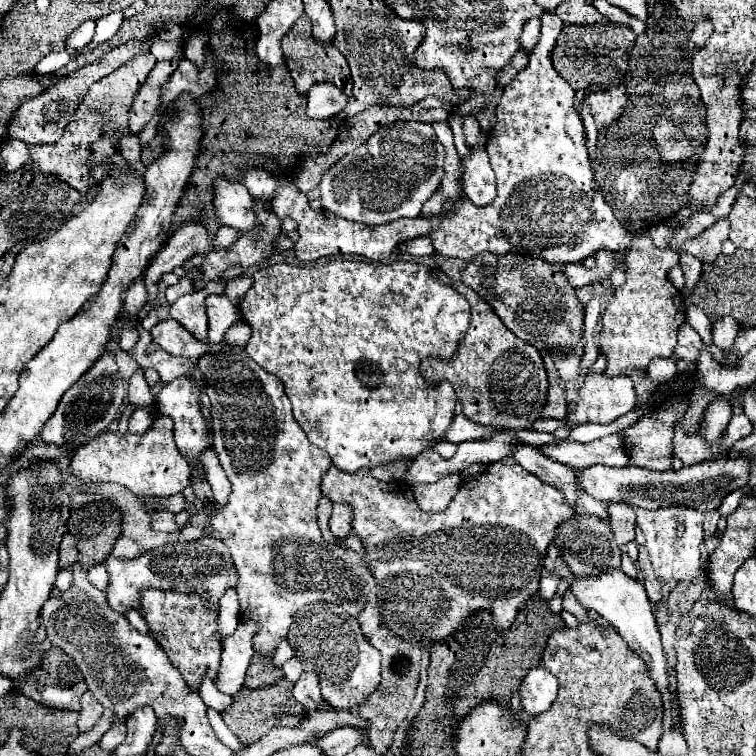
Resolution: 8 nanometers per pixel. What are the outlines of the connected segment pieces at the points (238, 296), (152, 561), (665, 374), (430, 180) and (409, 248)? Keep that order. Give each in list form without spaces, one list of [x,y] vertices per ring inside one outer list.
[[[236,277],[236,279],[232,279],[232,281],[226,283],[226,293],[224,295],[230,301],[234,301],[234,305],[240,305],[240,301],[244,299],[246,291],[250,289],[250,285],[252,285],[250,277]]]
[[[202,537],[190,543],[174,543],[154,551],[146,551],[134,559],[118,559],[110,555],[106,559],[110,583],[106,589],[108,605],[116,613],[126,613],[128,609],[142,611],[138,597],[142,589],[174,590],[184,594],[197,593],[206,601],[206,607],[219,611],[218,594],[223,595],[229,588],[236,588],[238,573],[223,541]]]
[[[672,355],[668,359],[660,359],[660,357],[654,359],[652,365],[650,365],[650,369],[648,369],[650,379],[658,381],[660,385],[666,383],[666,381],[670,381],[676,375],[676,359],[678,359],[676,355]]]
[[[398,121],[382,127],[362,147],[332,165],[318,185],[320,201],[324,209],[338,217],[366,225],[384,225],[400,217],[418,217],[422,205],[442,181],[442,165],[444,147],[438,143],[430,123]]]
[[[420,237],[420,239],[410,239],[406,243],[400,244],[400,251],[412,255],[412,257],[424,257],[424,255],[432,255],[434,251],[430,251],[430,239]]]

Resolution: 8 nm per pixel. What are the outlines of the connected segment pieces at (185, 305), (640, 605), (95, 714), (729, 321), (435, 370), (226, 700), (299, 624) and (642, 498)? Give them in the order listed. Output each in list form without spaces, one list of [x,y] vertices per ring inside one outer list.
[[[210,287],[182,295],[178,301],[170,305],[170,317],[176,319],[180,325],[184,325],[194,337],[206,339],[208,333],[208,321],[206,321],[206,297],[210,295]]]
[[[620,567],[618,569],[608,569],[604,575],[586,575],[586,577],[574,577],[570,581],[570,591],[574,593],[574,597],[578,599],[578,603],[588,609],[598,613],[602,619],[606,619],[616,631],[618,635],[624,637],[624,641],[630,645],[630,649],[634,649],[650,667],[650,675],[656,681],[660,693],[662,693],[662,701],[664,701],[664,709],[670,711],[674,709],[678,703],[676,699],[672,699],[672,689],[670,689],[670,679],[668,679],[668,671],[666,671],[666,653],[662,649],[662,641],[660,641],[660,633],[654,621],[654,613],[648,601],[648,595],[644,591],[644,585],[638,579],[628,577]]]
[[[86,691],[80,697],[80,703],[82,703],[82,709],[80,709],[80,719],[78,719],[78,729],[80,731],[90,731],[96,725],[96,721],[102,717],[104,709],[90,691]]]
[[[718,317],[718,321],[710,321],[710,333],[712,333],[712,343],[730,349],[736,333],[740,331],[738,323],[732,317]]]
[[[432,269],[432,275],[442,283],[456,287],[468,299],[472,307],[472,319],[466,337],[462,337],[462,341],[458,343],[454,357],[450,357],[450,361],[436,357],[422,359],[422,375],[428,381],[446,377],[454,385],[456,397],[462,401],[464,415],[470,421],[506,429],[528,429],[528,425],[540,417],[548,391],[548,379],[540,351],[506,329],[494,309],[490,309],[490,305],[470,287],[450,279],[442,269]]]
[[[208,678],[202,680],[199,695],[208,708],[225,711],[231,704],[232,698],[216,689],[214,682]]]
[[[318,603],[310,611],[296,613],[286,639],[294,649],[294,657],[302,661],[302,669],[318,675],[322,699],[334,709],[356,709],[380,683],[378,649],[374,649],[374,645],[370,645],[370,641],[364,637],[358,619],[348,615],[340,605]]]
[[[746,455],[738,457],[718,457],[714,461],[706,461],[702,465],[682,467],[678,471],[662,471],[654,473],[654,469],[638,469],[636,465],[628,465],[622,469],[594,465],[590,469],[582,469],[578,473],[578,481],[582,481],[582,489],[598,501],[624,501],[632,507],[642,509],[662,509],[662,507],[690,507],[698,511],[714,511],[720,507],[722,499],[740,489],[750,479],[752,461]]]

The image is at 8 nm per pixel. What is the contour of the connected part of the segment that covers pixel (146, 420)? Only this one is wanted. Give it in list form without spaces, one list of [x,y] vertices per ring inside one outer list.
[[[136,409],[128,419],[128,431],[142,433],[152,425],[152,421],[154,421],[154,415],[150,409]]]

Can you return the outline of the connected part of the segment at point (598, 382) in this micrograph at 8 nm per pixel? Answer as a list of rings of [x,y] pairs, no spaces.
[[[596,373],[586,377],[578,401],[562,421],[570,429],[584,423],[612,423],[632,409],[634,381],[630,381],[630,377],[606,377],[604,373]]]

